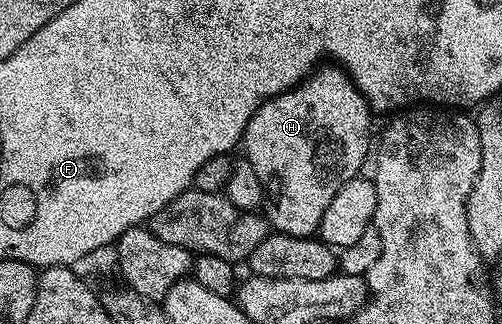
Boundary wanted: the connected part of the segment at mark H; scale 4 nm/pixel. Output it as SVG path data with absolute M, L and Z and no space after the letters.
M333 63L314 68L300 85L264 101L255 115L251 115L243 138L243 157L255 167L255 175L259 175L259 183L263 183L263 213L276 232L300 237L311 237L318 232L323 213L335 193L358 176L360 164L375 137L373 120L375 114L365 96L357 90L344 68Z

